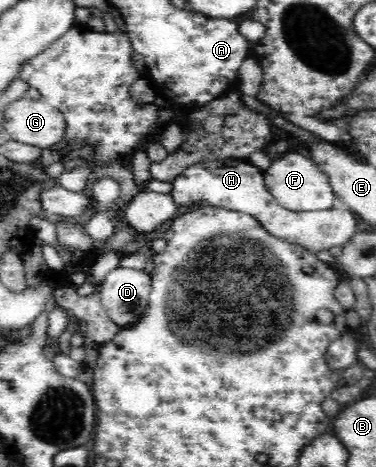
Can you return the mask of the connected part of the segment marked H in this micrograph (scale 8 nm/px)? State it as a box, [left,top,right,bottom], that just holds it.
[170,157,357,254]

